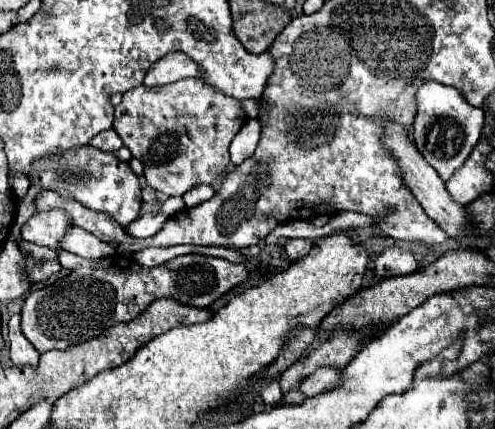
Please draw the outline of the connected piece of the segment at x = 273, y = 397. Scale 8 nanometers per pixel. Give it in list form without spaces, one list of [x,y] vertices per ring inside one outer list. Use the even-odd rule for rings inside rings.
[[[270,379],[264,385],[260,385],[260,397],[264,399],[266,405],[272,405],[274,407],[280,401],[280,397],[282,397],[282,391],[280,391],[278,381],[276,379]]]

